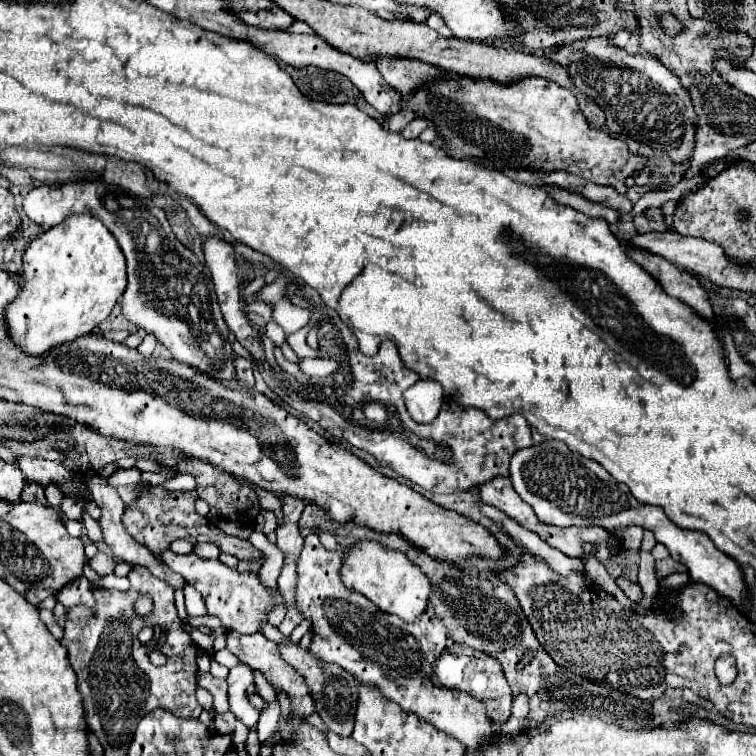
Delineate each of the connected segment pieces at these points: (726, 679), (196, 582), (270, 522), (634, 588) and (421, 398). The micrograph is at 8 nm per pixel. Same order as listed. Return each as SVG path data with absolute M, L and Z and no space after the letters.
M730 657L726 663L722 663L720 667L716 667L716 675L722 683L732 683L736 679L736 663Z
M170 549L160 555L160 559L176 573L180 573L196 591L202 595L206 609L210 615L222 619L222 625L230 631L238 631L244 635L252 635L260 631L260 623L268 619L268 613L276 607L276 595L268 587L264 587L258 573L242 573L238 569L226 567L224 563L200 559L196 553L176 555Z
M261 510L258 514L254 523L262 523L262 526L257 528L259 531L262 531L265 535L270 532L273 532L278 527L278 520L275 514L272 511Z
M618 577L616 583L626 593L626 597L630 597L632 601L638 601L642 597L642 591L640 591L640 585L638 583L634 583L634 581L626 579L626 577Z
M422 377L404 391L404 401L414 421L430 423L442 407L442 387Z

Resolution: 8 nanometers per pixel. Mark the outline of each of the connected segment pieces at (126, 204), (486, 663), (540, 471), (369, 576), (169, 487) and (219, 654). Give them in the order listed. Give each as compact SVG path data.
M72 181L72 183L60 183L60 185L40 185L30 189L30 193L24 199L24 211L42 229L50 229L58 225L70 213L90 213L96 219L100 219L116 237L128 263L128 285L122 299L122 315L128 321L132 321L136 327L142 327L146 333L154 333L158 341L170 349L174 359L186 365L198 367L202 373L208 373L212 377L220 377L220 379L236 377L234 353L228 341L230 331L222 321L222 313L214 297L214 285L212 285L208 267L202 265L198 257L176 239L176 235L168 225L164 209L156 207L152 199L136 197L128 193L124 187L106 183L106 181Z
M452 643L440 653L438 661L434 663L432 679L434 679L436 687L458 689L458 691L470 693L472 697L478 697L480 701L484 701L484 705L490 713L490 719L494 723L508 721L510 711L512 711L512 689L508 687L506 677L502 673L502 667L494 657L490 657L482 651L476 651L476 649L468 647L466 643Z
M546 439L538 445L518 449L510 459L510 481L514 491L534 509L538 519L556 527L604 527L608 533L614 533L622 527L638 525L650 529L658 543L666 545L670 557L686 565L692 581L710 585L714 591L730 597L736 605L746 603L746 585L742 571L734 559L716 549L710 537L702 531L680 529L660 507L644 505L636 501L630 489L624 483L618 483L602 465L592 459L582 457L568 449L566 443L556 439Z
M358 541L352 543L340 569L342 583L368 597L378 609L398 615L404 621L414 621L426 609L426 599L430 595L430 581L420 571L418 565L408 561L402 551L388 549L376 541Z
M188 473L178 474L175 478L162 484L161 487L169 493L175 491L190 491L195 489L196 480Z
M220 649L220 651L216 651L214 657L216 657L216 661L218 661L220 665L224 665L225 667L228 667L228 669L242 663L237 657L234 657L228 649Z

